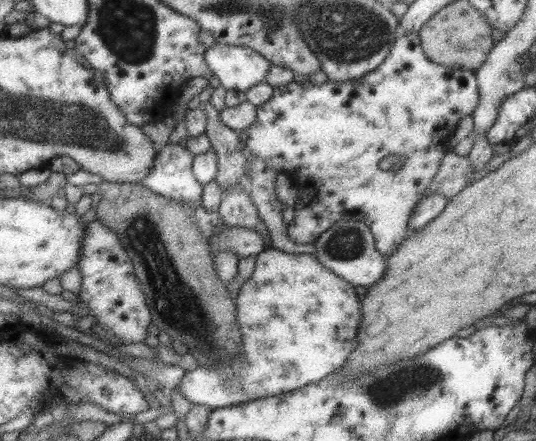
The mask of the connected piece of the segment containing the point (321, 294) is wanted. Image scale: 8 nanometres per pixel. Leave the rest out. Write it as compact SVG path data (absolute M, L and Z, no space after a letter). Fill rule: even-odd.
M267 247L255 255L254 267L235 298L235 320L241 331L241 363L227 368L197 366L185 372L177 386L171 388L171 392L177 392L183 400L216 409L289 392L316 383L337 371L357 344L355 334L361 311L355 289L349 282L325 269L315 256Z

